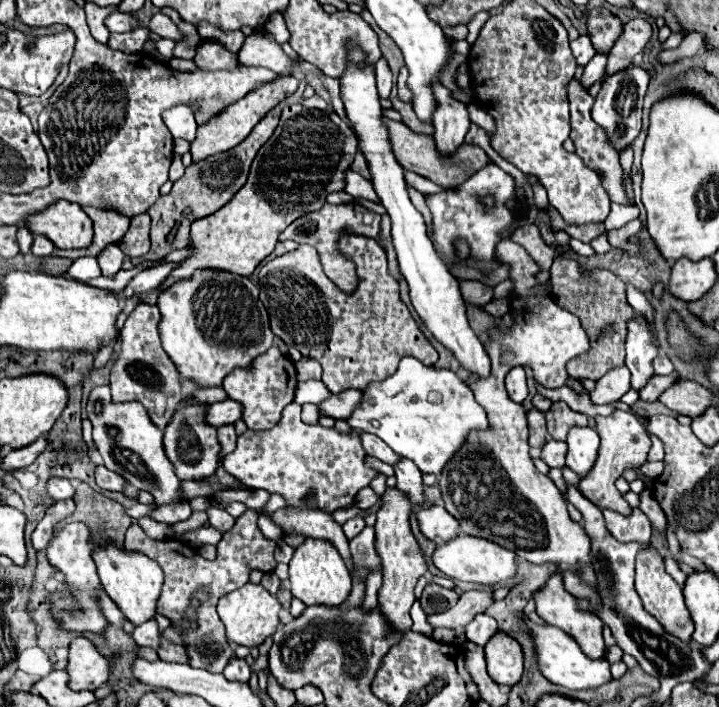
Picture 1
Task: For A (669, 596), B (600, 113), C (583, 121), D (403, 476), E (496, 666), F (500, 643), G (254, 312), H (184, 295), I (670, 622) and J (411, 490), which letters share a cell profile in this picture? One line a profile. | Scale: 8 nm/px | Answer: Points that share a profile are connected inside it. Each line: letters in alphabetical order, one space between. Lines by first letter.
A I
B
C
D J
E F
G H

